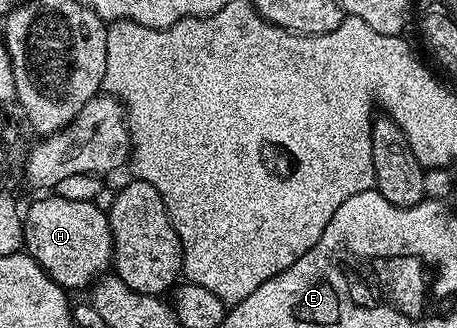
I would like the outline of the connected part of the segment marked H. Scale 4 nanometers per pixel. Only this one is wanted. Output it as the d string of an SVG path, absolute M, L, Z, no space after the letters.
M46 193L24 211L22 242L25 254L31 255L64 289L89 288L99 277L107 274L114 257L114 238L110 232L107 212L88 201L68 201Z

